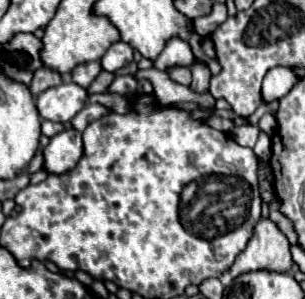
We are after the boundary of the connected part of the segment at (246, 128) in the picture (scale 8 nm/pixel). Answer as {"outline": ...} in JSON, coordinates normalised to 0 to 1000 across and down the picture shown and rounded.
{"outline":[[[810,411],[770,425],[770,438],[764,438],[764,465],[797,492],[830,492],[843,472],[843,452],[849,452],[849,425],[810,418]]]}

